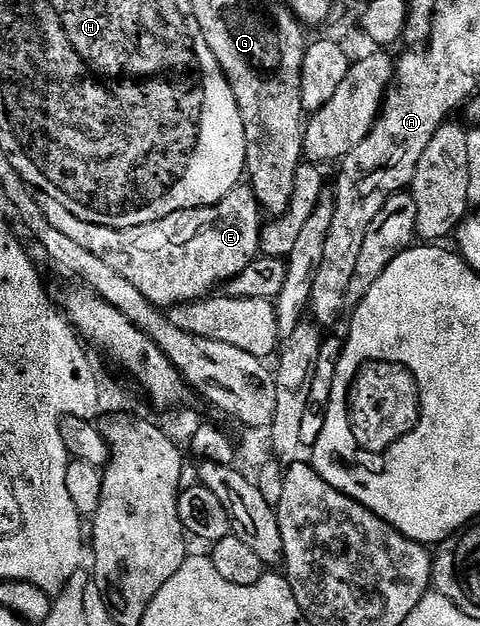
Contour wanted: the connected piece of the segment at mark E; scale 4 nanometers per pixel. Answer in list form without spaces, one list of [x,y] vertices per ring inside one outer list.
[[[247,184],[235,186],[222,201],[212,206],[174,212],[148,226],[135,226],[129,230],[90,224],[58,204],[54,196],[37,193],[35,197],[54,228],[114,268],[119,276],[134,284],[146,300],[159,308],[209,297],[215,286],[223,287],[261,253],[262,211],[252,187]]]

